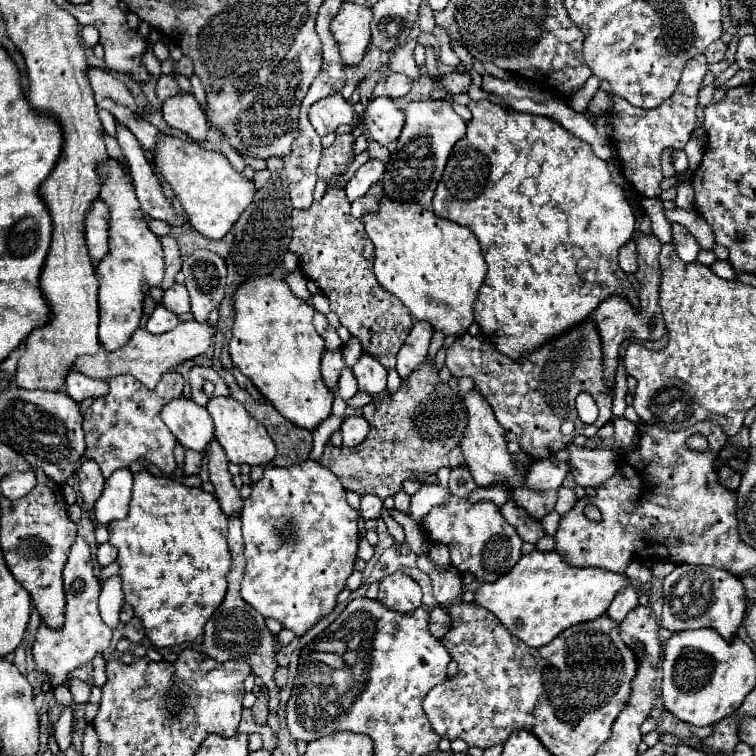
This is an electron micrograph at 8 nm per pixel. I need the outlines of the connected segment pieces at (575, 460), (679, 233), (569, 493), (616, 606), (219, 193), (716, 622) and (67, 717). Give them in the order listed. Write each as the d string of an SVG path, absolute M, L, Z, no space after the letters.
M569 445L571 473L581 487L599 487L617 471L617 455L611 449L583 449Z
M673 225L671 227L671 233L673 233L673 245L675 245L675 251L677 255L685 261L685 263L691 263L697 259L697 253L699 253L699 243L695 241L695 237L681 225Z
M561 487L561 489L559 489L559 499L557 499L555 511L563 515L563 513L567 513L569 507L573 507L575 503L577 503L577 495L575 495L575 491L573 491L573 489L565 489L565 487Z
M627 585L627 587L623 587L617 595L615 595L615 599L613 599L613 603L609 605L609 611L607 611L607 615L611 617L611 619L615 619L617 623L621 623L623 619L625 619L625 615L633 609L633 607L637 607L637 591L631 587L631 585Z
M163 135L157 143L155 161L161 169L163 181L167 181L173 193L179 197L193 229L209 239L223 239L257 193L255 183L243 173L235 171L221 151L207 151L193 141Z
M677 565L663 579L663 615L661 627L679 633L689 629L715 629L725 641L737 637L737 629L743 623L747 609L747 593L743 583L729 571L705 565Z
M66 707L55 723L55 737L61 751L69 749L72 743L72 726L73 713L69 707Z

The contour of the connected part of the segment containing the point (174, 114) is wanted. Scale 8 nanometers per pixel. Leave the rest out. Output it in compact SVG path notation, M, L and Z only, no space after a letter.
M179 93L163 103L163 117L169 127L175 127L183 131L189 139L197 143L207 141L209 133L209 123L205 113L201 111L197 99L191 93Z

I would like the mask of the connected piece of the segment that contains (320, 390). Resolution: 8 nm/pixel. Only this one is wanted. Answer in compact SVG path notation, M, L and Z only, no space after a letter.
M271 275L249 279L235 293L235 325L231 339L233 365L251 379L251 383L259 389L263 399L267 399L267 403L271 403L287 421L307 431L315 431L317 425L331 415L333 405L333 391L325 385L319 371L325 343L315 331L311 319L313 307L309 307L307 301L295 297L285 281L275 279Z

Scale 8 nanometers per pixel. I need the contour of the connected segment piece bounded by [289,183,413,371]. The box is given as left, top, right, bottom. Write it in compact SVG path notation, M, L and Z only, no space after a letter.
M335 183L327 189L323 199L313 203L307 211L295 209L291 227L293 237L289 249L299 257L305 277L313 279L329 297L331 311L335 311L341 325L361 341L363 349L377 357L387 371L395 369L395 357L411 331L413 319L403 303L377 283L373 273L375 247L367 237L361 219L351 217L345 191L337 189Z

